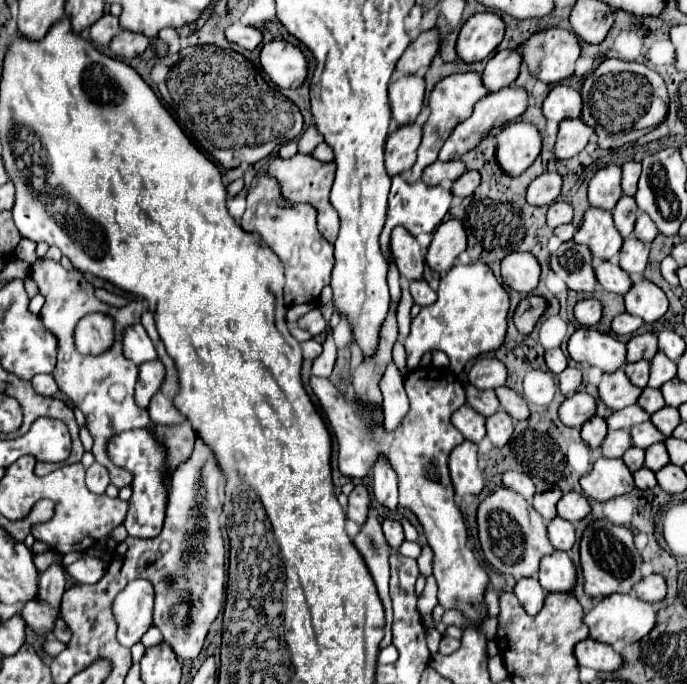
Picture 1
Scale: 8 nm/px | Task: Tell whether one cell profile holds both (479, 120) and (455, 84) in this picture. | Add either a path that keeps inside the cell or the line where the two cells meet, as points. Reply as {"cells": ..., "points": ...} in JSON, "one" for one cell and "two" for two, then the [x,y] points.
{"cells":"two","points":[[438,159],[445,140],[449,138],[453,130],[461,122],[464,122],[473,114],[475,104],[490,93]]}

